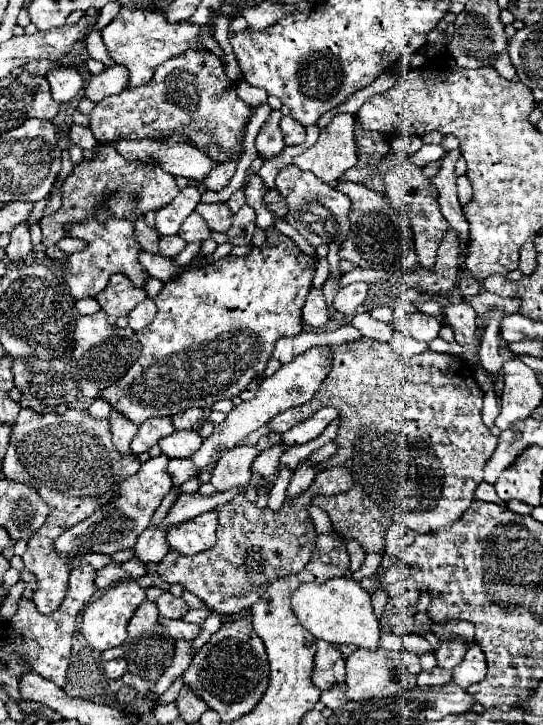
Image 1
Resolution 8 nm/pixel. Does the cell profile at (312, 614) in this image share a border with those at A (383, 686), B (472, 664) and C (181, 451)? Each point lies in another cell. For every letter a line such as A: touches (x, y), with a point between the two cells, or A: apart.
A: touches (368, 650)
B: apart
C: apart

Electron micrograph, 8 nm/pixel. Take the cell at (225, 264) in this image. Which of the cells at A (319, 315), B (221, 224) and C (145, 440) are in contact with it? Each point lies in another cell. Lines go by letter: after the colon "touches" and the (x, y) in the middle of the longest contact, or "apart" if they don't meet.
A: touches (303, 305)
B: apart
C: touches (154, 417)

